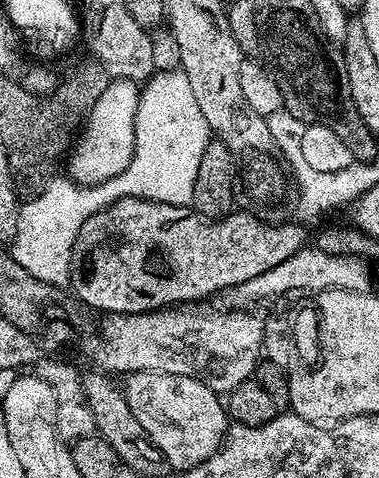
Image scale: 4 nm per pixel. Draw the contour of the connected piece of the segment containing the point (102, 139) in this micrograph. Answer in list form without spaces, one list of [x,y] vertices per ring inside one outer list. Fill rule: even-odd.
[[[129,80],[107,81],[104,92],[100,92],[100,100],[92,104],[90,115],[86,117],[69,151],[69,177],[82,186],[95,186],[128,168],[134,155],[134,125],[139,99],[139,83]]]

